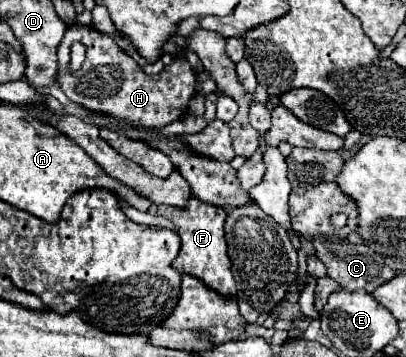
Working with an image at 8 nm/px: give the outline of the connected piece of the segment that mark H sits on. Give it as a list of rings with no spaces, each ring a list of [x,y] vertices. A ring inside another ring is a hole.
[[[71,25],[57,49],[59,57],[59,85],[65,91],[65,95],[77,103],[79,107],[91,111],[91,113],[103,113],[111,115],[119,121],[125,121],[135,127],[163,127],[177,119],[181,119],[187,113],[189,99],[195,95],[195,73],[181,55],[179,59],[173,59],[169,67],[165,67],[159,75],[145,75],[141,67],[117,47],[117,43],[91,27],[79,27]],[[73,41],[79,41],[87,49],[85,63],[79,71],[71,71],[71,45]]]

